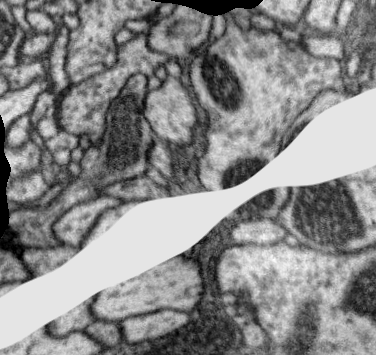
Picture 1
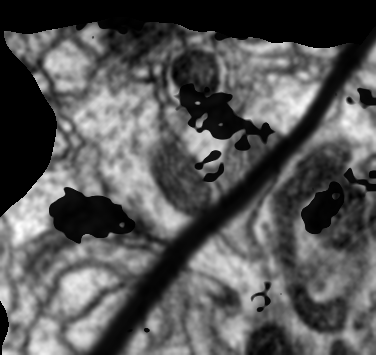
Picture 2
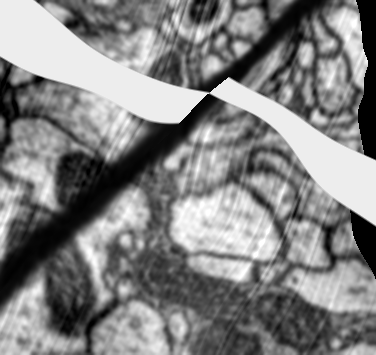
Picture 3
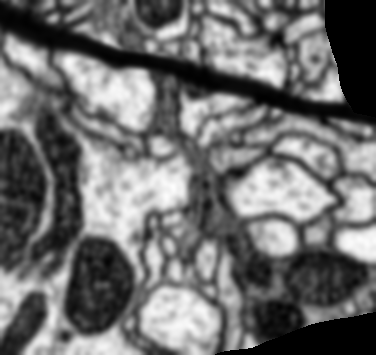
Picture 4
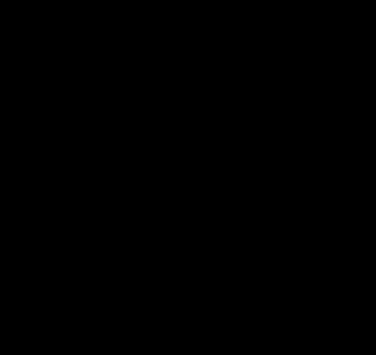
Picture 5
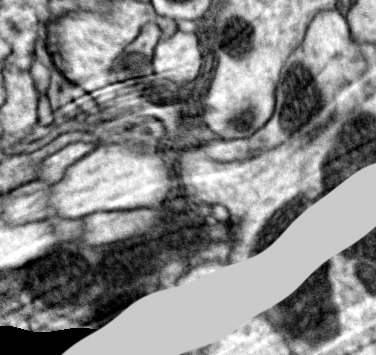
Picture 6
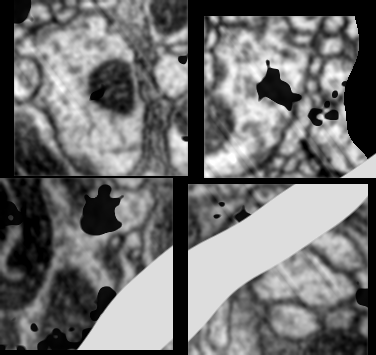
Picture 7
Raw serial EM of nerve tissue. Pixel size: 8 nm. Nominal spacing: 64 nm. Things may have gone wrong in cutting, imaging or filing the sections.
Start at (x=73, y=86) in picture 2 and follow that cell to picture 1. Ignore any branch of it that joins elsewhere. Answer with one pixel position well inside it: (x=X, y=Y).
(x=38, y=23)

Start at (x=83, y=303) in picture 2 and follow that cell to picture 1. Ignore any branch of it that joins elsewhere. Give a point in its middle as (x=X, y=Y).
(x=73, y=226)

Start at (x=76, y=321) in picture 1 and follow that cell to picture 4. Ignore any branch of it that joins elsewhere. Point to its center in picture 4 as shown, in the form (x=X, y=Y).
(x=360, y=203)

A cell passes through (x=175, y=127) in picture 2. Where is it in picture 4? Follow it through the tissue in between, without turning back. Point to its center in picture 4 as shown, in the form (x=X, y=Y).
(x=192, y=50)

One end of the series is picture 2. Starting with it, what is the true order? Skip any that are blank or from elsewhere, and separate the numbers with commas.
2, 7, 4, 6, 3, 1

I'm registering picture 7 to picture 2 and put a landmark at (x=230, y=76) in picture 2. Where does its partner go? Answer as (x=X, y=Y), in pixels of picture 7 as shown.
(x=140, y=17)

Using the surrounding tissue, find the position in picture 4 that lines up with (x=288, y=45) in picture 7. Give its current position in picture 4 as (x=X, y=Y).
(x=268, y=31)

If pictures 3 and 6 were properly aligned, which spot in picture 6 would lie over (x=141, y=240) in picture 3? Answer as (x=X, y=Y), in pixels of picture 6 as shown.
(x=205, y=207)

